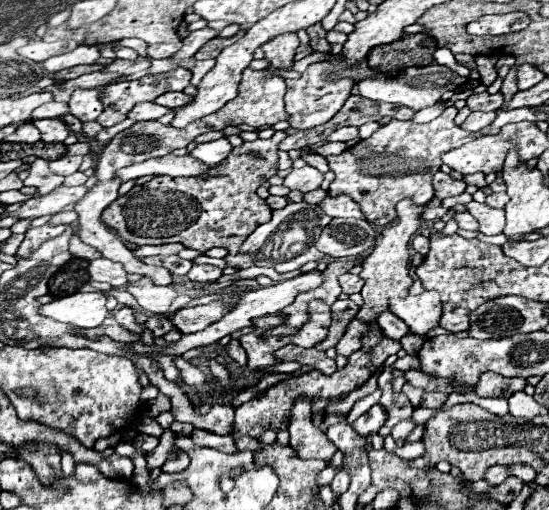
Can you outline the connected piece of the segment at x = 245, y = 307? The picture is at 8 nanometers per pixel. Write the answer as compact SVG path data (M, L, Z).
M312 271L312 273L304 273L304 275L300 275L300 277L296 277L296 279L290 279L290 281L282 281L282 283L274 283L274 285L270 285L270 287L260 287L260 289L256 289L256 291L248 291L248 293L244 295L246 301L240 301L234 311L230 311L226 317L220 319L220 323L212 323L212 325L206 327L202 333L186 333L186 335L182 335L178 341L168 343L168 345L164 345L164 347L144 345L144 343L136 341L136 343L130 343L130 349L132 349L134 353L138 353L138 355L182 355L182 353L186 353L188 349L194 349L194 347L214 345L216 341L220 341L220 339L226 337L226 335L232 335L234 331L254 327L252 319L262 317L262 315L270 315L270 313L274 313L274 311L284 309L290 301L294 301L294 297L296 297L298 293L302 293L302 291L306 291L306 289L312 289L312 287L318 287L318 285L320 285L320 271Z

